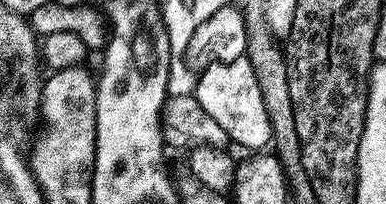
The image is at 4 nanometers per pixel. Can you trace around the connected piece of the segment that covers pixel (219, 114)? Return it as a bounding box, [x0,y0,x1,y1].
[193,59,272,151]

